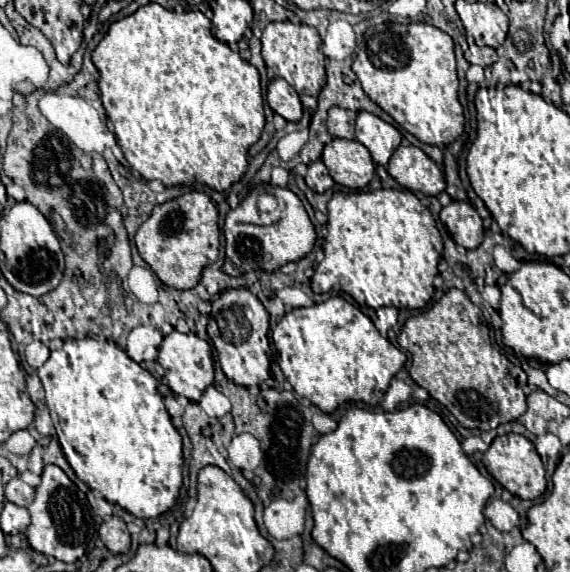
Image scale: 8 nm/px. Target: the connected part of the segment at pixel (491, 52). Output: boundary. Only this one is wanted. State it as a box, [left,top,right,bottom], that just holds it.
[464,41,498,68]

